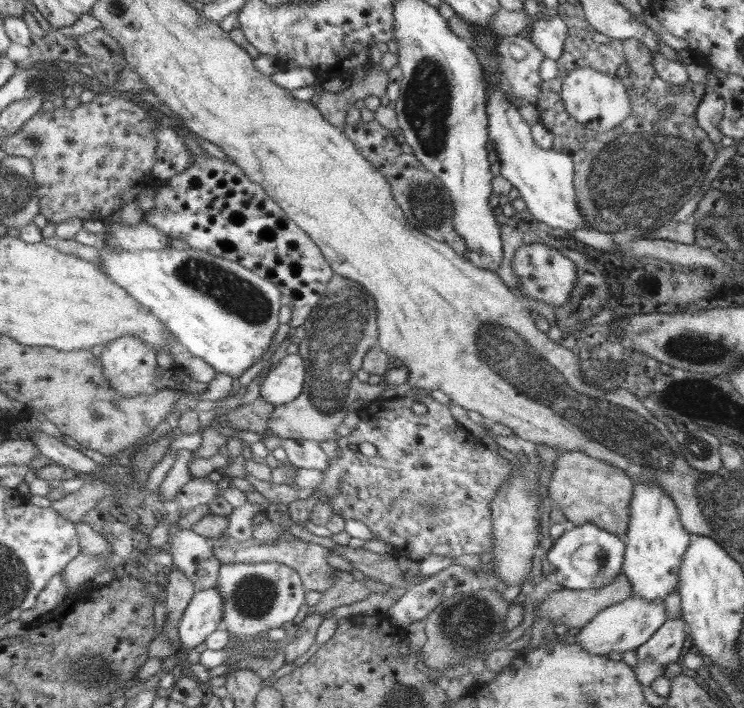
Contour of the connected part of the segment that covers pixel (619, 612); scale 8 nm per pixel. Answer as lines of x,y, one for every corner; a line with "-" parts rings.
630,596
626,600
603,608
591,621
580,627
572,641
584,651
594,655
607,656
611,651
623,654
641,647
666,622
666,609
662,600
644,600

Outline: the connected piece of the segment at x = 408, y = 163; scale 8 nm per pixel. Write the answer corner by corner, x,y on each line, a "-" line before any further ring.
376,119
369,122
361,120
358,124
345,122
343,132
354,143
356,150
368,159
368,162
371,162
380,174
384,175
390,184
392,198
402,210
409,226
426,234
429,238
450,246
458,255
467,252
464,240
456,234
456,229
452,226
450,193
444,188
440,178
436,178
436,175
432,175
424,168
420,159
416,158
412,150
408,150
408,146
401,146
390,131

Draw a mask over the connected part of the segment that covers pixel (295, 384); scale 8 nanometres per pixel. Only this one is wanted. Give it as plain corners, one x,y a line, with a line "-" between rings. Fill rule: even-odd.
298,353
287,354
270,368
259,386
259,396
275,406
292,402
300,396
305,376
302,357

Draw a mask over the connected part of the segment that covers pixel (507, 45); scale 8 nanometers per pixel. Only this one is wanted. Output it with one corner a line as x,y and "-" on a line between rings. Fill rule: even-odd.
519,35
500,36
496,51
498,85
516,104
536,104
540,96
539,75
544,53
529,39

